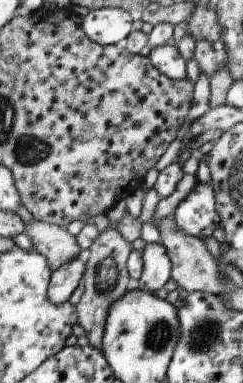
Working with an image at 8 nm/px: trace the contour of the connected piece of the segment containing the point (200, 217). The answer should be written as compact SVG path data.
M212 183L198 184L198 188L180 204L174 216L179 229L204 239L214 232L216 226L221 226L221 216Z

